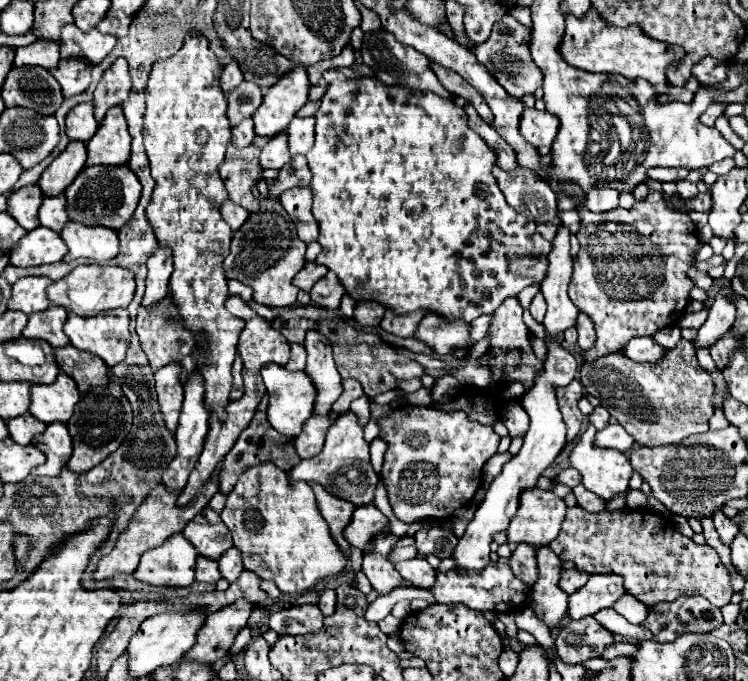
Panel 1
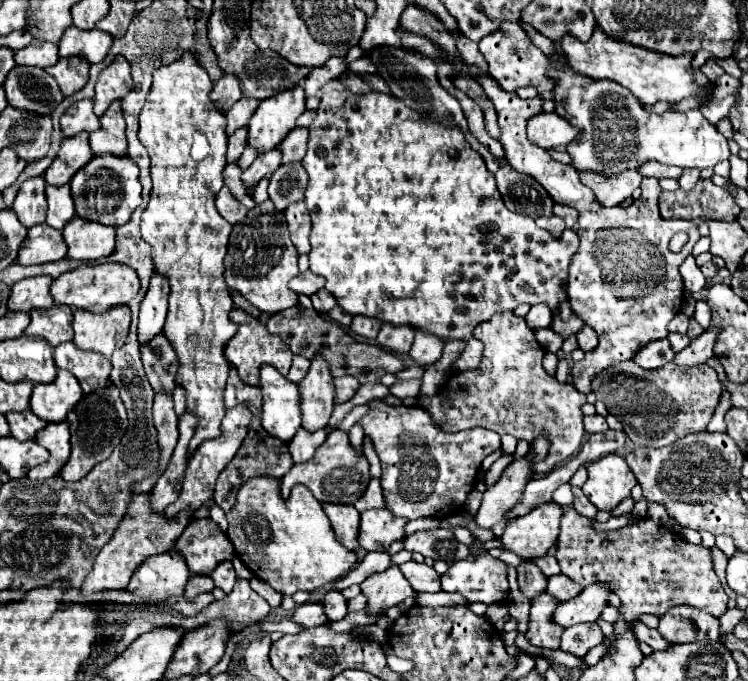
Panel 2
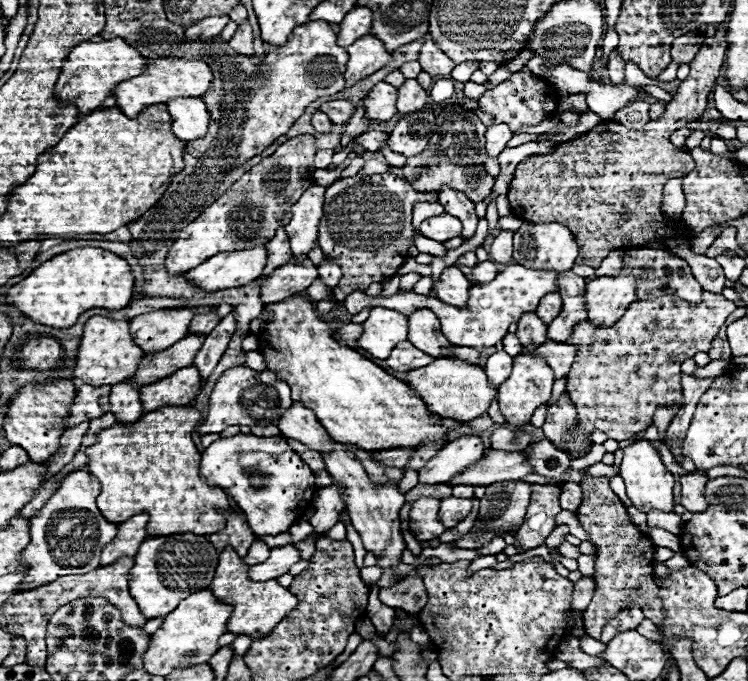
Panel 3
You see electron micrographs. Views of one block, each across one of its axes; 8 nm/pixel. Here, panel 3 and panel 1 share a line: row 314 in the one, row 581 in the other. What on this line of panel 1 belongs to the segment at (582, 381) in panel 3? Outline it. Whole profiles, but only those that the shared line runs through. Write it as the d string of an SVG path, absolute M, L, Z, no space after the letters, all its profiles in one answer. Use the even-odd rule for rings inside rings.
M580 506L568 508L566 518L562 522L560 536L550 544L554 554L562 562L574 562L578 572L586 574L620 574L624 578L624 590L632 594L646 606L656 606L660 602L674 602L678 596L704 596L716 608L722 608L732 598L730 576L726 566L720 562L718 554L710 546L698 546L688 536L682 536L676 528L666 528L666 518L660 514L652 514L646 510L616 510L616 512L600 512L590 514Z

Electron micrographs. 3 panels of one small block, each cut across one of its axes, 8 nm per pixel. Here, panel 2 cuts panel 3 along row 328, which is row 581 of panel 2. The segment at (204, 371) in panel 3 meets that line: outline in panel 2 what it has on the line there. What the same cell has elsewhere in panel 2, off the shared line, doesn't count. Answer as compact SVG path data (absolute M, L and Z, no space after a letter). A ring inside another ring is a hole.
M224 562L224 564L220 564L220 566L212 572L214 586L220 588L220 590L224 590L226 594L232 590L234 578L236 578L236 574L234 574L234 568L232 568L232 562Z

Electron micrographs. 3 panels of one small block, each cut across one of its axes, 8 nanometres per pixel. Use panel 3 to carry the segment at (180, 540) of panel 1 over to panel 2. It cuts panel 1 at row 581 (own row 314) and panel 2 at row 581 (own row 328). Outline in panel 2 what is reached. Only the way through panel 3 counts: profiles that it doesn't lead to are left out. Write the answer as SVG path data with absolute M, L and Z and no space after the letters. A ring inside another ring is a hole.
M170 550L166 554L146 558L144 564L134 572L128 592L138 594L144 604L154 606L172 596L182 596L188 578L190 572L184 558Z

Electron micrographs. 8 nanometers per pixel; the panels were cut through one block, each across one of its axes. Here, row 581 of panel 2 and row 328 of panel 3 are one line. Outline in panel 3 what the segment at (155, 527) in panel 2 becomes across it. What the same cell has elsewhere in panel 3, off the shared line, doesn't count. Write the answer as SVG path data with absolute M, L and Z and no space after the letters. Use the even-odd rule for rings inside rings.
M92 316L84 324L84 334L82 334L82 342L80 342L78 358L74 366L74 376L84 380L84 384L92 384L92 386L118 384L136 374L140 366L140 358L144 358L144 352L140 350L140 346L132 342L130 322L112 320L106 316Z

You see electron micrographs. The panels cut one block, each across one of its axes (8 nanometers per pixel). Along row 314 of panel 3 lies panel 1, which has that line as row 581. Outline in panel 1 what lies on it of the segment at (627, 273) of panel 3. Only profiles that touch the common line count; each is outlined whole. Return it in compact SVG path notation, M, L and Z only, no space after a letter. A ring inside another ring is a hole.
M590 576L586 586L570 596L568 616L570 620L580 620L594 616L602 608L610 608L624 594L620 576Z

